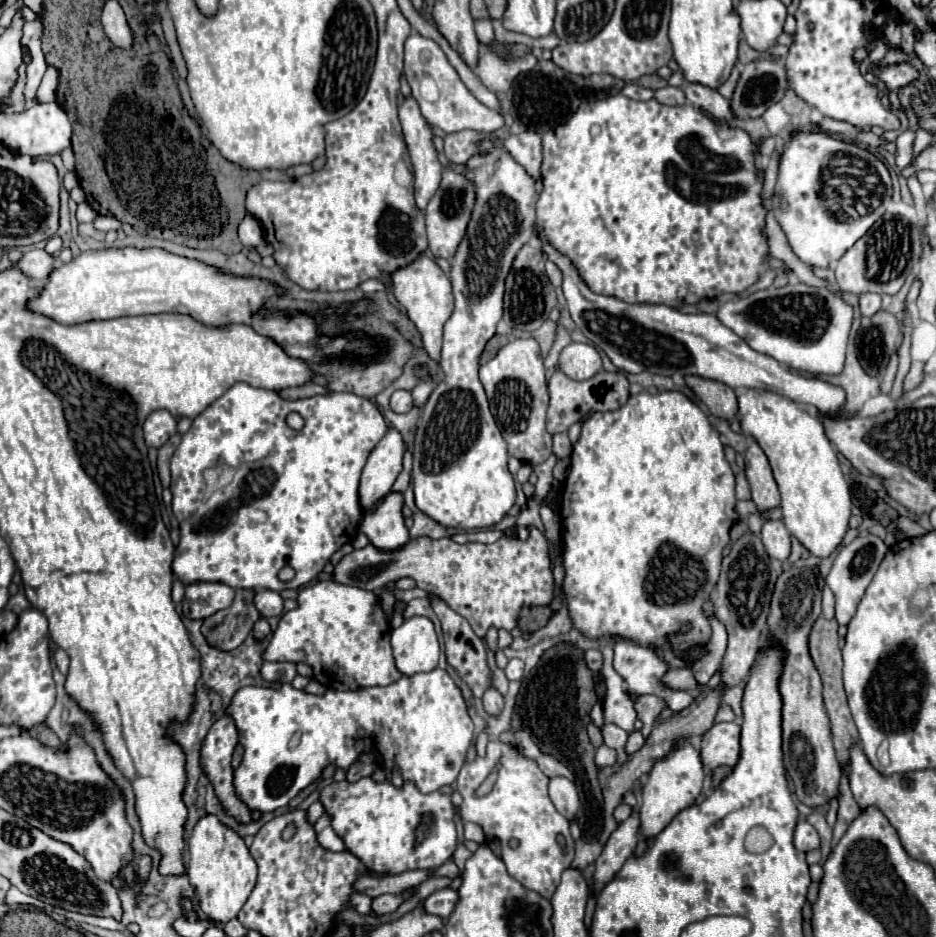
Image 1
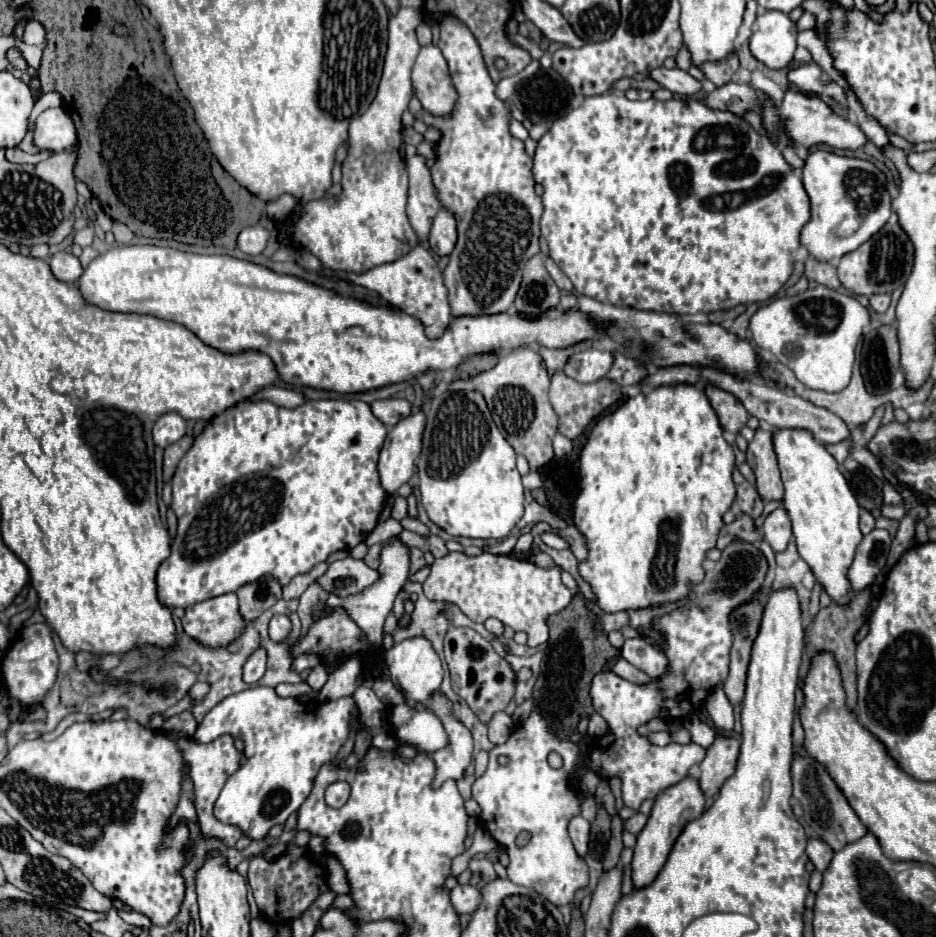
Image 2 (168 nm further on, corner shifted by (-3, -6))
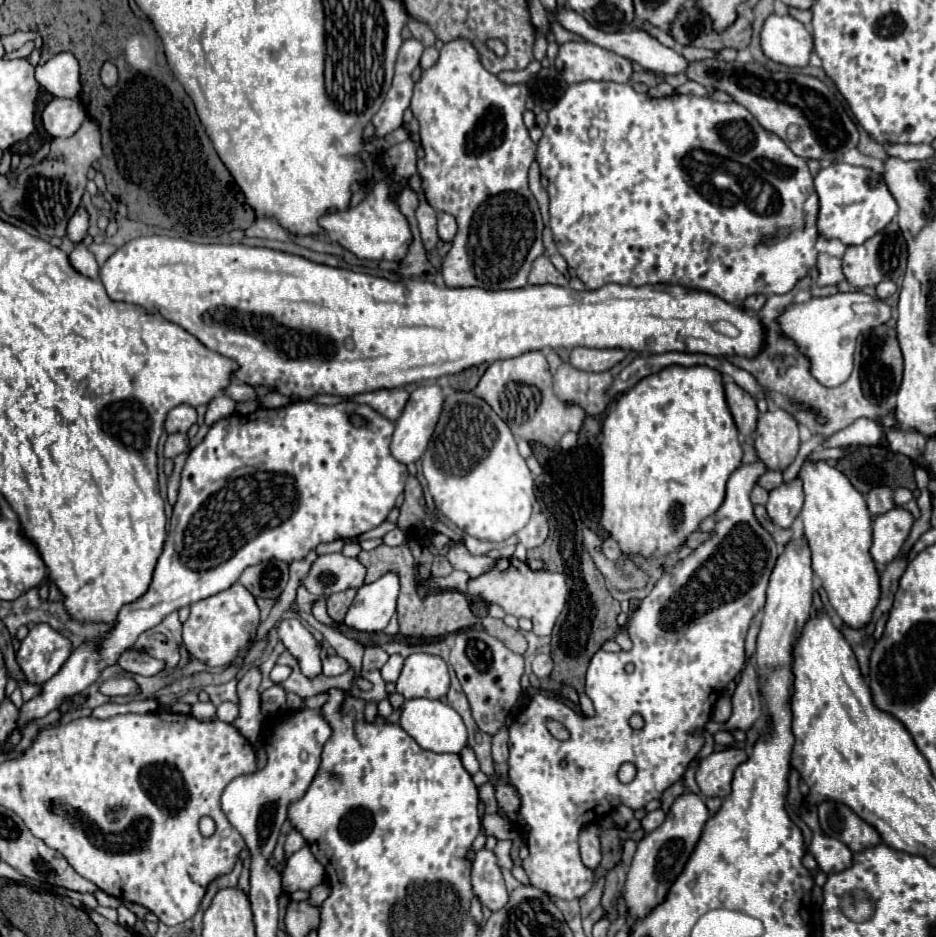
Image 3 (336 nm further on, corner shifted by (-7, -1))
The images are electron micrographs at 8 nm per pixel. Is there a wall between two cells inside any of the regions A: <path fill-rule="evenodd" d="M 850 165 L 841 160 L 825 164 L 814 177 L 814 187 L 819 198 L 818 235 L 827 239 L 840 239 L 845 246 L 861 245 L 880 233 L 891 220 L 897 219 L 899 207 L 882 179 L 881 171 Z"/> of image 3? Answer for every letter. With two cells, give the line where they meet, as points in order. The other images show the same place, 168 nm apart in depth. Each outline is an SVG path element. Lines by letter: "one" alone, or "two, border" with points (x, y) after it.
A: one

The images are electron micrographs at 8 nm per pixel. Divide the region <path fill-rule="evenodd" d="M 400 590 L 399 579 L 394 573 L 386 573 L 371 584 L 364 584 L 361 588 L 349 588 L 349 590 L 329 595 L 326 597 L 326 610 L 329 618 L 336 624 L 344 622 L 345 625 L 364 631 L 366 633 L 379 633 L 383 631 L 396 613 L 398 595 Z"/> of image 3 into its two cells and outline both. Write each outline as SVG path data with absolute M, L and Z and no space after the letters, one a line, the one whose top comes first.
M386 573L378 581L364 584L358 588L347 611L345 625L369 634L383 631L396 613L399 590L399 579L394 573Z
M349 588L349 590L326 597L327 613L329 618L336 621L336 624L344 622L344 618L347 616L347 611L351 607L357 591L358 588Z

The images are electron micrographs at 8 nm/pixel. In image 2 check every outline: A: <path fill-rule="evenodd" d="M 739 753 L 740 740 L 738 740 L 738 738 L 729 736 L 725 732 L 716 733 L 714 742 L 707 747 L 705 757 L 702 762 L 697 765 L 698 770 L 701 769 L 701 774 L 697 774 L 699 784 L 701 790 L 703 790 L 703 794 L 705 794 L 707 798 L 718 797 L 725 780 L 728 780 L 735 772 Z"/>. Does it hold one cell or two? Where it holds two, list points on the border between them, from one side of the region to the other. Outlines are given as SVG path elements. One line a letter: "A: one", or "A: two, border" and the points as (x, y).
A: one

